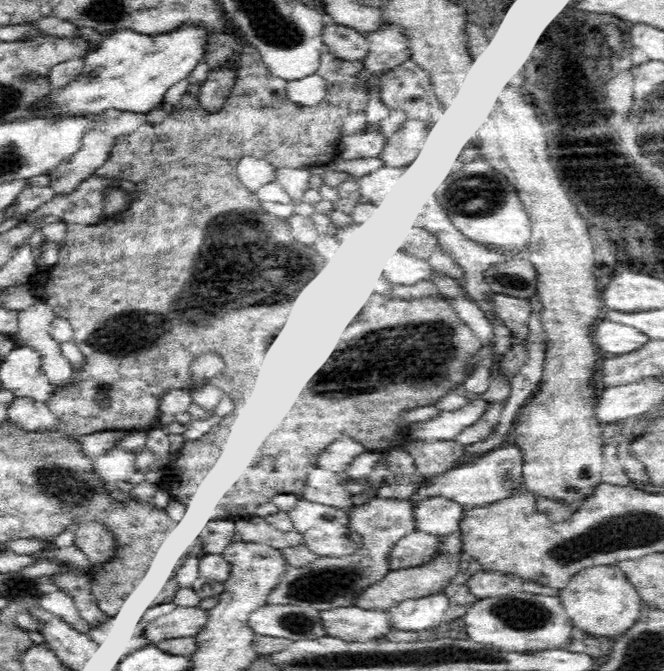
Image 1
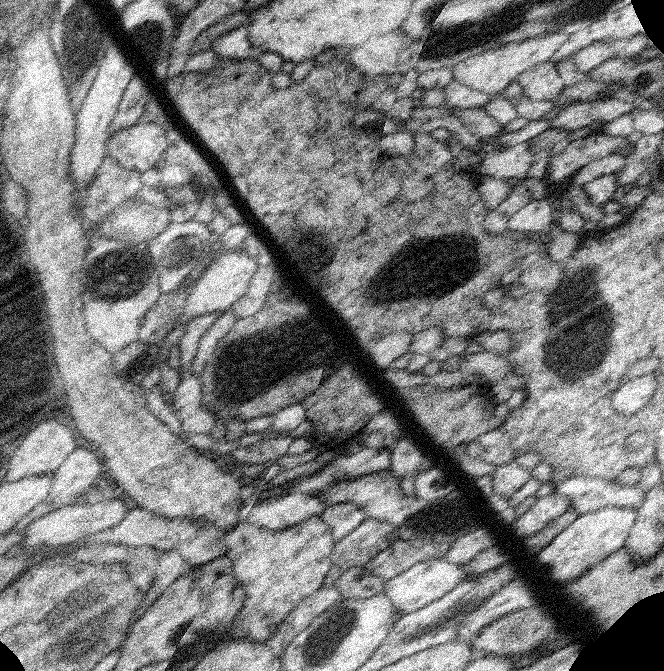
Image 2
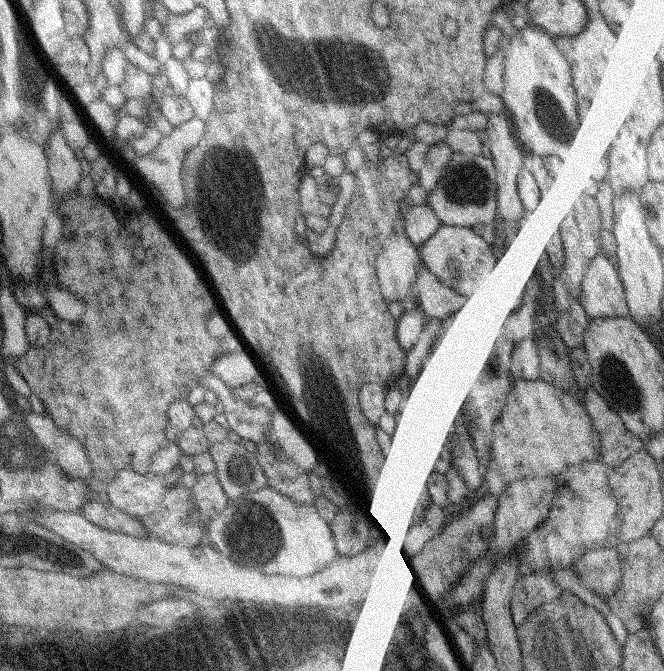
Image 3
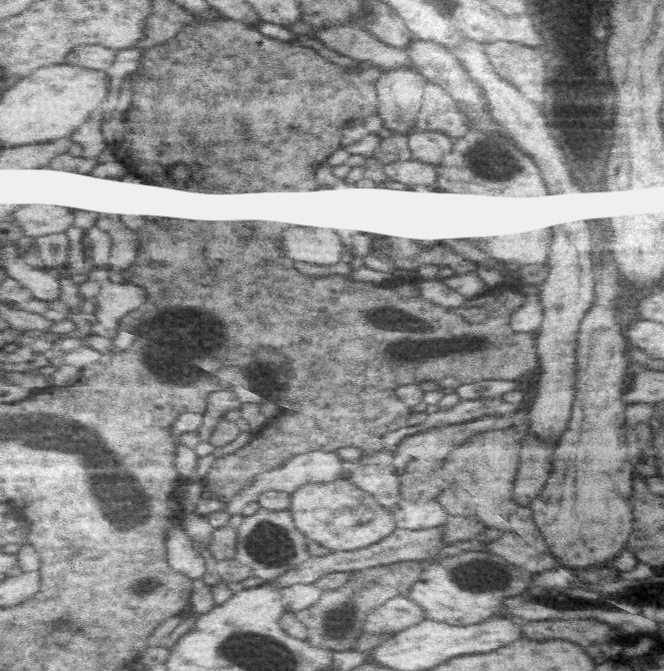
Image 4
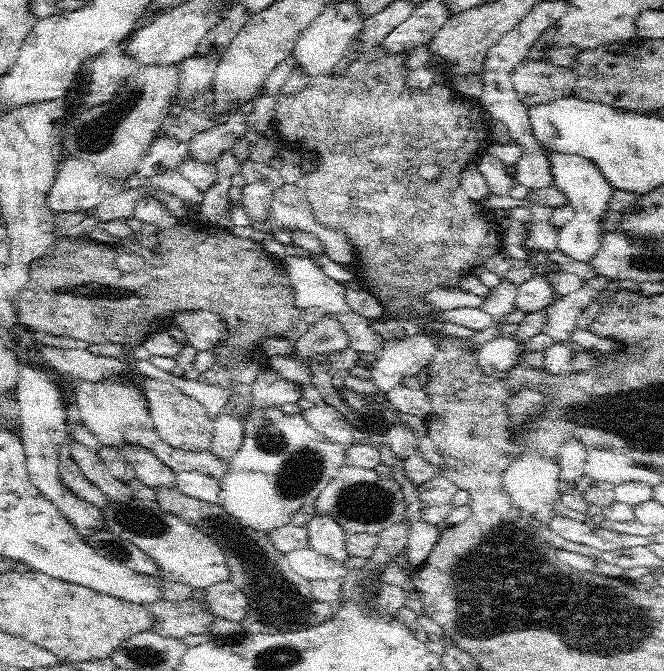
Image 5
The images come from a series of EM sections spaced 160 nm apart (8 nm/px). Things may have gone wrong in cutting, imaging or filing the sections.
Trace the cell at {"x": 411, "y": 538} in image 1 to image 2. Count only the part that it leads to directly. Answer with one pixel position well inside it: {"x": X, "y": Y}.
{"x": 369, "y": 540}

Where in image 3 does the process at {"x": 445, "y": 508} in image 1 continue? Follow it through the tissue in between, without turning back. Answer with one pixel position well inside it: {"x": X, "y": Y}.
{"x": 526, "y": 357}

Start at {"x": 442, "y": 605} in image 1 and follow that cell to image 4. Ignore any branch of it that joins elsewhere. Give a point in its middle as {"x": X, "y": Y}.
{"x": 399, "y": 615}

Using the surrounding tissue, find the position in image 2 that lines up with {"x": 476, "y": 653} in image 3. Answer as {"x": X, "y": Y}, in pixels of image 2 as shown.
{"x": 62, "y": 519}

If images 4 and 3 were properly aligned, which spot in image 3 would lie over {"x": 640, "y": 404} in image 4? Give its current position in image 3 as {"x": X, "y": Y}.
{"x": 513, "y": 613}

